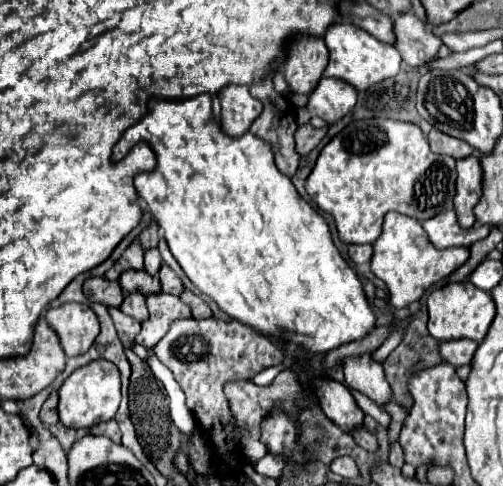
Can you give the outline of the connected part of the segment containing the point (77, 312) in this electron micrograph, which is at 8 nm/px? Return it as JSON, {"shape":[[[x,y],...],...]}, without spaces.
{"shape":[[[62,304],[46,312],[46,322],[54,328],[60,338],[60,346],[66,356],[84,354],[100,332],[96,314],[88,304]]]}

